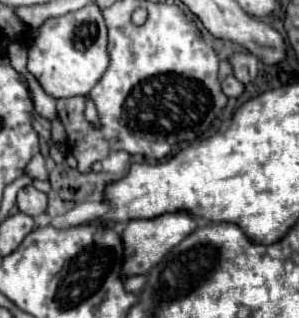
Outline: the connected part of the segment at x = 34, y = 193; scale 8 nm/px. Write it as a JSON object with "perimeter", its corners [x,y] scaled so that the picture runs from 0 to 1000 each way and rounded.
{"perimeter":[[[94,582],[94,588],[80,588],[80,594],[60,601],[60,632],[54,638],[60,638],[60,657],[74,670],[87,670],[100,682],[127,682],[134,670],[154,664],[161,626],[154,626],[154,607],[140,607],[120,588]]]}

